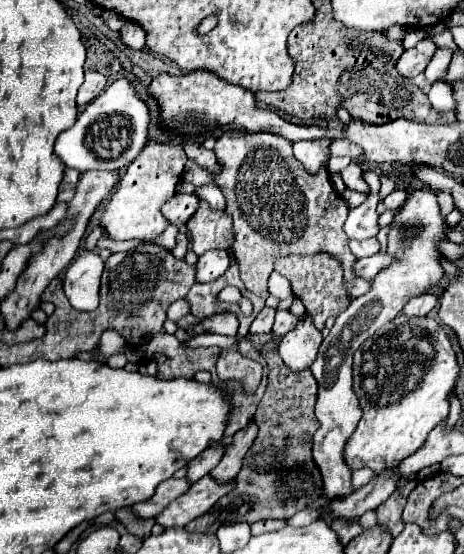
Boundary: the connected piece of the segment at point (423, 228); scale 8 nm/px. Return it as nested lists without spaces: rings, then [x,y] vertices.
[[[430,190],[410,192],[402,210],[396,212],[392,228],[388,232],[388,252],[398,254],[400,262],[396,262],[396,266],[390,266],[388,270],[382,270],[372,280],[372,288],[364,296],[352,300],[352,304],[336,318],[330,334],[320,344],[316,362],[310,366],[310,370],[318,382],[316,418],[320,422],[320,428],[314,434],[312,458],[322,474],[322,498],[332,500],[354,492],[352,470],[344,462],[344,444],[348,442],[362,418],[360,402],[352,390],[354,352],[378,328],[394,320],[410,298],[416,298],[424,294],[430,286],[438,284],[444,270],[438,262],[440,252],[436,250],[436,240],[444,238],[448,230],[448,224],[440,216],[436,194]]]

